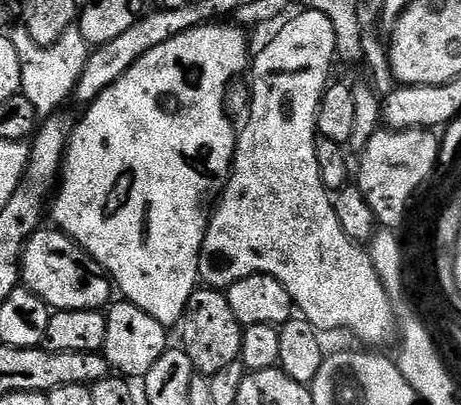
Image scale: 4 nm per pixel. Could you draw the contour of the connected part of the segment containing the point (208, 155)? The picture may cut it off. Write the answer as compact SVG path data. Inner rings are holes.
M204 24L201 26L195 26L192 30L186 30L181 32L177 36L173 36L173 40L165 40L165 44L157 44L157 48L153 48L149 52L145 52L145 56L141 56L141 60L137 60L137 64L133 64L133 68L129 68L129 72L125 72L125 76L121 76L121 80L117 80L117 84L113 84L109 88L105 88L105 92L101 92L101 96L97 96L95 102L90 103L86 107L87 115L83 119L74 123L71 131L71 143L67 146L67 157L63 164L63 172L59 180L58 187L53 195L53 201L49 206L50 217L55 217L54 225L63 233L69 235L76 242L79 247L84 250L88 256L95 263L98 264L99 269L104 271L112 283L117 287L126 301L132 302L137 308L141 308L145 312L149 312L149 316L153 316L153 320L157 320L162 326L168 328L178 327L183 321L183 313L185 308L189 304L189 296L200 285L201 279L199 277L199 257L201 256L201 248L203 247L203 241L207 235L207 224L211 220L213 213L213 207L218 203L223 187L227 185L228 178L231 177L231 166L235 163L235 144L237 141L237 126L227 119L227 110L223 107L223 101L227 98L227 89L231 86L231 81L238 76L239 73L246 71L249 66L249 54L247 58L247 38L242 29L238 25L232 24L232 26L223 26L227 24Z

